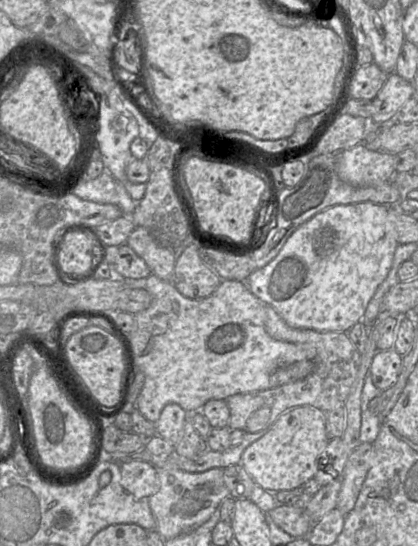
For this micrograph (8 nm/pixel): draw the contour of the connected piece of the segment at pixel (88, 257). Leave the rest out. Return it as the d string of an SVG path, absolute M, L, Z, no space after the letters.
M74 231L56 243L55 265L69 276L85 273L93 263L93 240L82 231Z

